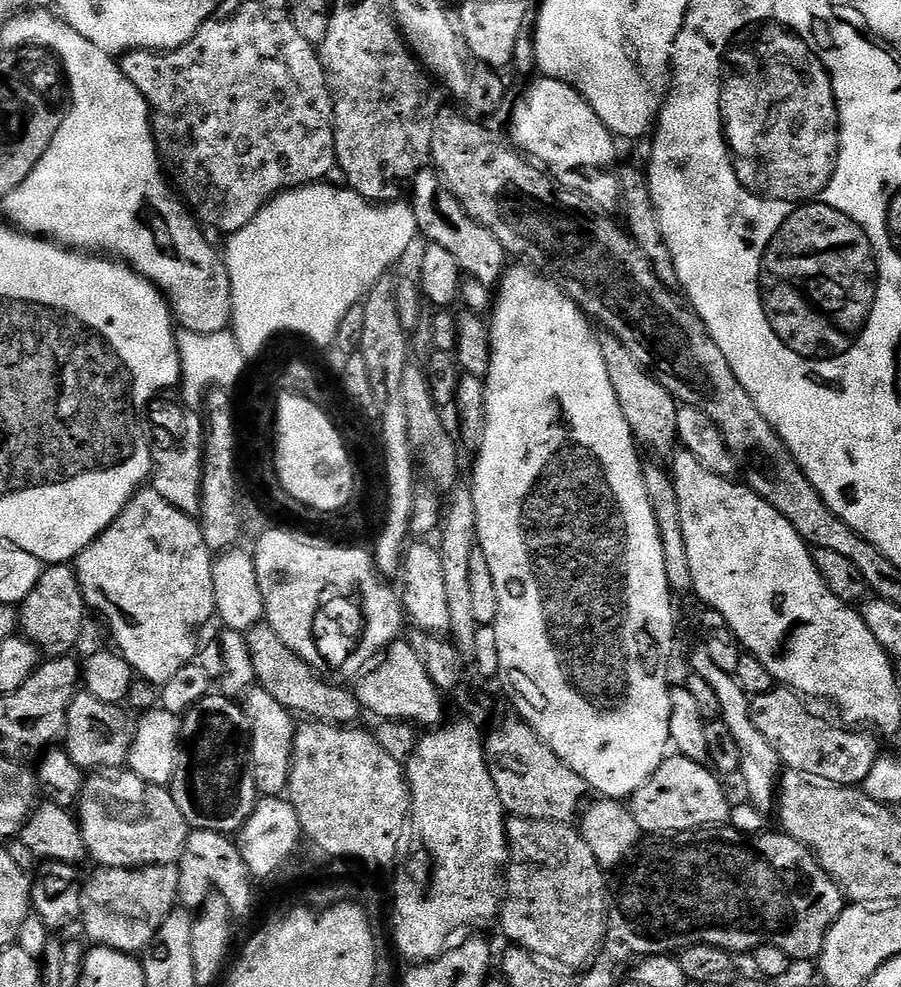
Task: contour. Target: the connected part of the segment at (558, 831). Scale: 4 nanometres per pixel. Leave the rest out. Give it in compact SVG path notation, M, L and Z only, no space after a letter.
M512 818L507 821L508 866L504 904L500 908L498 928L508 940L533 952L541 961L553 960L564 968L584 968L596 956L600 943L608 936L610 888L605 869L600 867L590 848L575 827L541 820Z

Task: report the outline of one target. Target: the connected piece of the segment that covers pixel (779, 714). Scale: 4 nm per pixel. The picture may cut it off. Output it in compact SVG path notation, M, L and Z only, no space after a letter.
M773 686L761 696L751 697L752 716L757 722L766 723L770 746L782 757L785 769L802 774L814 774L817 778L826 778L845 786L863 785L866 774L874 770L878 753L876 744L860 730L839 732L832 724L827 724L820 716L815 716L808 708L803 708L801 697L791 688Z

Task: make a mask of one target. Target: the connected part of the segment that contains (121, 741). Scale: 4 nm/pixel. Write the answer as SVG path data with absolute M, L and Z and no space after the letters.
M86 690L77 691L74 702L70 702L62 744L69 758L85 773L100 774L105 770L120 770L127 765L132 752L134 724L128 721L124 710L118 704L98 702L98 698Z

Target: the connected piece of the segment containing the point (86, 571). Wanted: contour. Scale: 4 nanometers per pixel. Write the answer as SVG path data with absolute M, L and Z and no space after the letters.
M145 486L128 501L128 505L121 510L118 518L109 526L103 534L94 542L90 542L90 546L86 546L80 551L79 556L74 561L76 577L80 583L80 589L84 595L85 605L89 609L92 608L108 623L108 628L112 631L112 636L116 639L115 647L118 649L124 661L132 667L133 673L137 677L140 676L144 680L149 680L155 686L163 686L166 682L170 682L174 678L174 674L178 674L178 670L182 670L182 666L193 663L198 651L198 643L196 644L196 631L216 616L216 599L214 598L214 574L212 566L214 563L214 554L206 546L206 538L202 538L202 530L200 529L199 519L193 518L178 510L174 506L170 506L170 502L166 502L166 498L162 498L162 494L156 492L155 487Z

